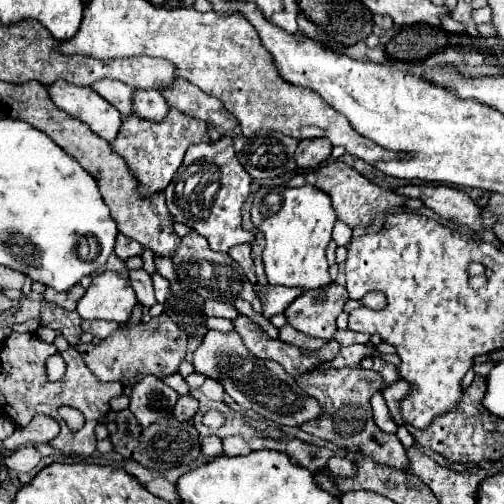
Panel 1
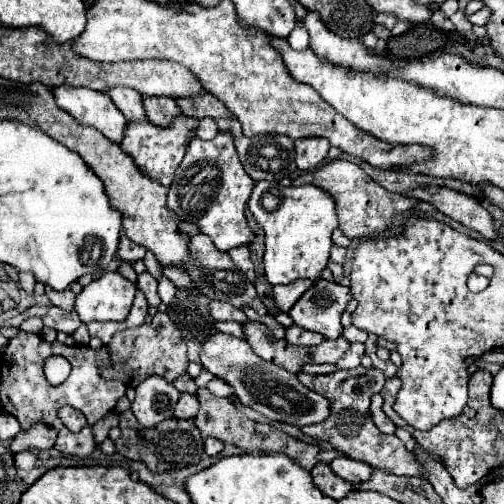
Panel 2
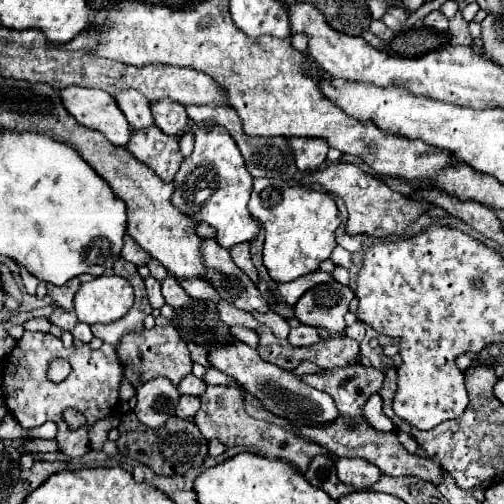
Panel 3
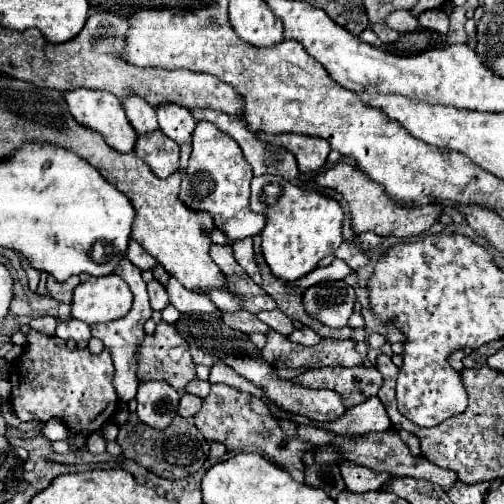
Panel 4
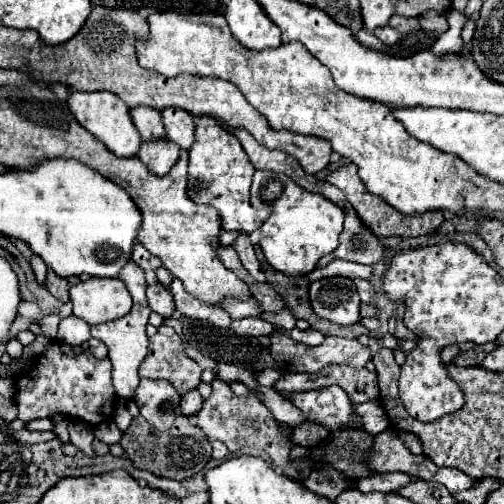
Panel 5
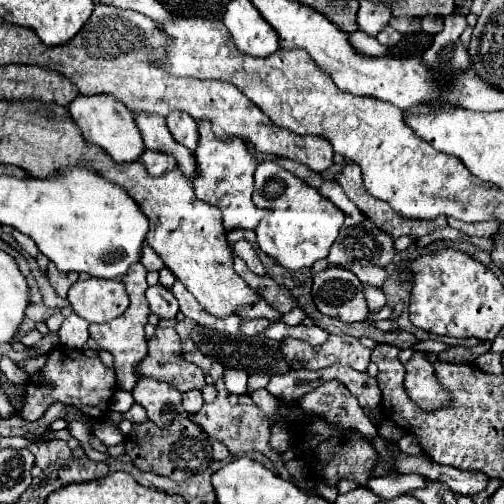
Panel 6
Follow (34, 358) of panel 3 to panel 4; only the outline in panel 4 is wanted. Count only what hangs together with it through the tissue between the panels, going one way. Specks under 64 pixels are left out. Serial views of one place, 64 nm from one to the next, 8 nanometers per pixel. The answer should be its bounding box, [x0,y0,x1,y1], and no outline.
[10,332,118,434]

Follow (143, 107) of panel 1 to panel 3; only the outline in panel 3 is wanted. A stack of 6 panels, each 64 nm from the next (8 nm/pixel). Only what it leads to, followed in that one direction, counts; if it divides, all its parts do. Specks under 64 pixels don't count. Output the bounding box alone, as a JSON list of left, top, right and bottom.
[152,100,190,138]

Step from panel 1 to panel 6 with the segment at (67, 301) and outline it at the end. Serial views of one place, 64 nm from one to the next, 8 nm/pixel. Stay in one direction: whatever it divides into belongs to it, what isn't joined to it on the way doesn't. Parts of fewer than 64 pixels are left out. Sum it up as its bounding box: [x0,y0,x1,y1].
[46,262,78,298]

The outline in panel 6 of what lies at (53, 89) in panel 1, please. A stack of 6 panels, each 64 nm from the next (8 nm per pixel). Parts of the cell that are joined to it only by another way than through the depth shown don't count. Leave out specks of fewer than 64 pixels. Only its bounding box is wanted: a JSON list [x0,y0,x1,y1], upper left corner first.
[68,96,146,162]

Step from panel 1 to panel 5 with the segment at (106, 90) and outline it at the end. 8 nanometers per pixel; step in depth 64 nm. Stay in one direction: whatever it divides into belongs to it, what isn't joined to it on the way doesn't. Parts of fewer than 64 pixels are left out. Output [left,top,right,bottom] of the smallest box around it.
[130,108,168,142]

